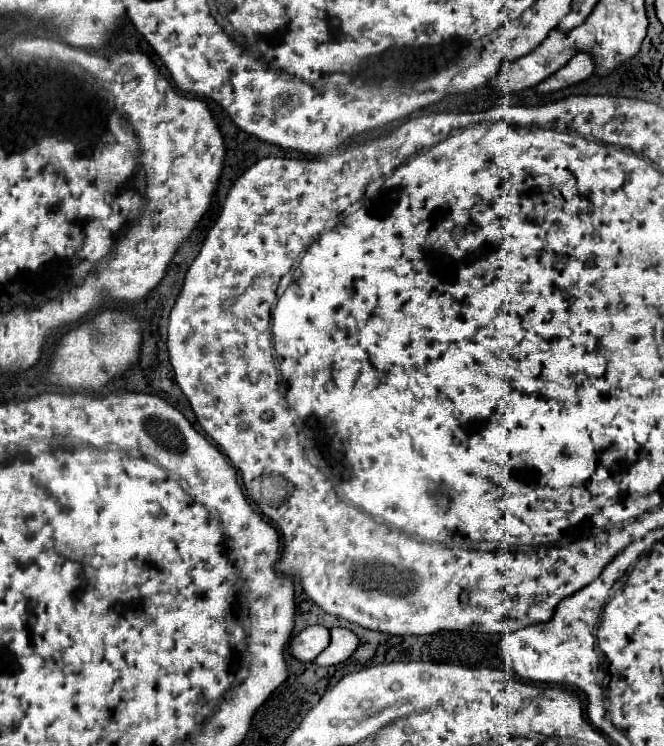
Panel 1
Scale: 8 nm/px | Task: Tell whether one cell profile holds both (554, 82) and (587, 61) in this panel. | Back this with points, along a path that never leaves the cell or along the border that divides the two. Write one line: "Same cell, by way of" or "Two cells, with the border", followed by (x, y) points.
Same cell, by way of (556, 84)

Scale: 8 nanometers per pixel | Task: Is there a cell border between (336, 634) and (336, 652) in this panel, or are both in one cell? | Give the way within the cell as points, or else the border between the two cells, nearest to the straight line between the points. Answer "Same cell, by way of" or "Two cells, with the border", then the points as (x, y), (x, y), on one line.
Same cell, by way of (340, 643)

